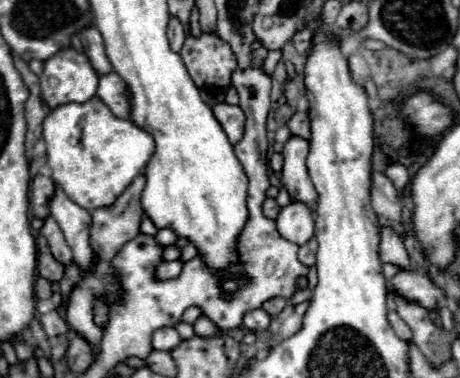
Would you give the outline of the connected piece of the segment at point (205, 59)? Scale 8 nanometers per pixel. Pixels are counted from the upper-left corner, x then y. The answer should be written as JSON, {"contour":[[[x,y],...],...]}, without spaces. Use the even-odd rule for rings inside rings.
{"contour":[[[188,33],[180,57],[198,89],[226,89],[232,85],[232,73],[238,67],[238,59],[230,45],[218,37],[218,33],[202,33],[200,37]]]}

